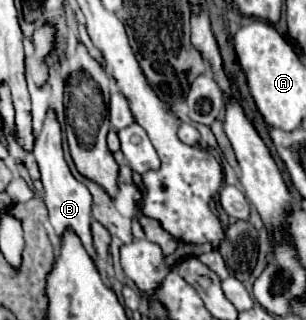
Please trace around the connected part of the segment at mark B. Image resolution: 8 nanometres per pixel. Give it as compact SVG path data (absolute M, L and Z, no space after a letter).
M47 111L41 135L37 137L35 147L33 147L33 155L35 155L39 169L41 169L41 181L45 187L45 205L49 209L49 221L51 221L57 237L63 237L65 231L77 233L83 247L87 249L87 253L91 257L95 257L93 239L91 239L91 193L69 171L69 165L63 157L63 147L61 147L61 127L59 127L53 111Z

